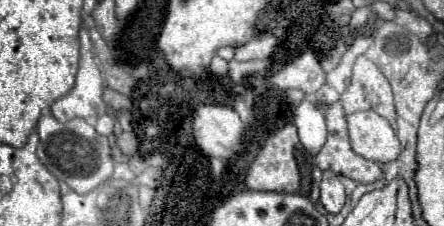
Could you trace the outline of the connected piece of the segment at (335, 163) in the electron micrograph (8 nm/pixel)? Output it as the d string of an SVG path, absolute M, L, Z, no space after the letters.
M339 102L325 106L325 118L327 118L327 142L323 150L311 158L321 170L333 170L341 176L347 176L361 184L371 184L381 178L381 164L365 160L363 156L355 154L349 146L347 136L347 122L345 114Z

